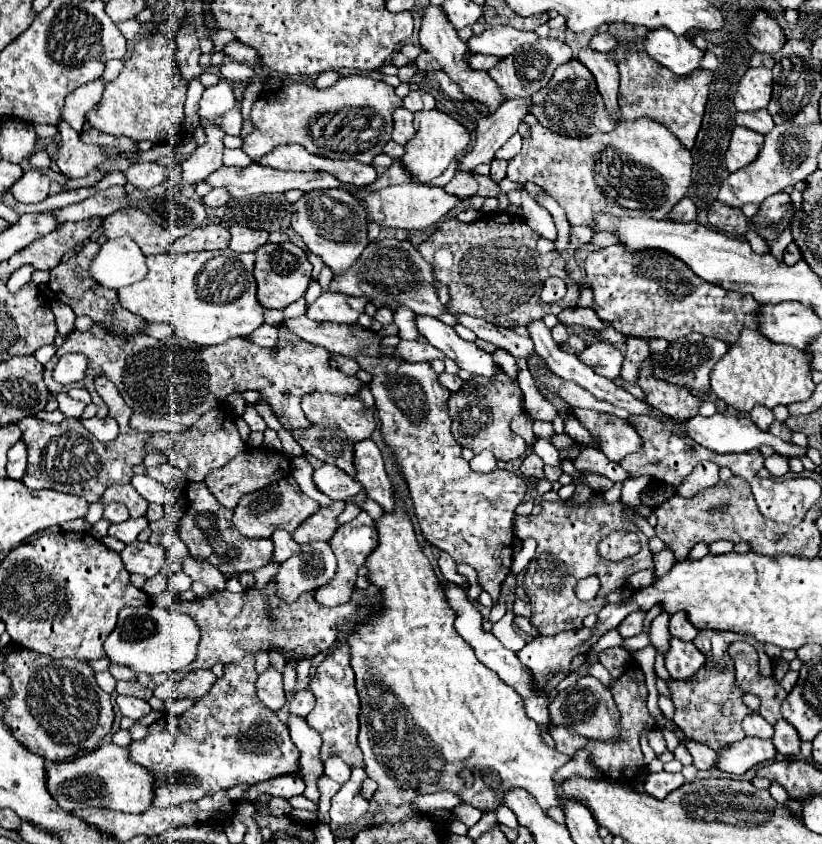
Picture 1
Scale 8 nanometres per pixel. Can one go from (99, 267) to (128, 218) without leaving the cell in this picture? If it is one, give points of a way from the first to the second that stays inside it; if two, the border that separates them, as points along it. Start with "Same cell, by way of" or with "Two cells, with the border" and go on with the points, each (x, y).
Two cells, with the border (107, 240), (129, 236), (141, 248), (143, 255), (146, 256)

